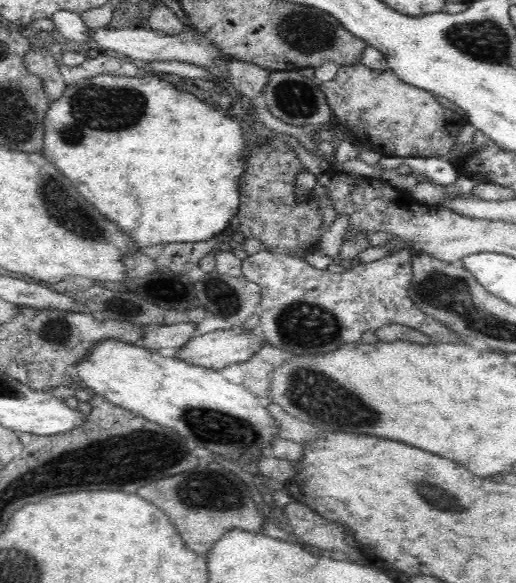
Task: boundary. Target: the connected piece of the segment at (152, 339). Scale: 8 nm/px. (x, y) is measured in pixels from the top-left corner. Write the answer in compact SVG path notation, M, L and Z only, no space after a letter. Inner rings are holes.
M180 322L149 331L134 345L148 347L154 351L160 351L161 348L180 348L188 344L189 340L195 337L196 332L198 332L197 322Z

